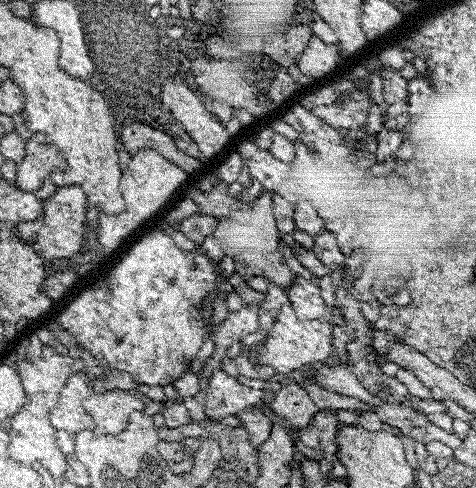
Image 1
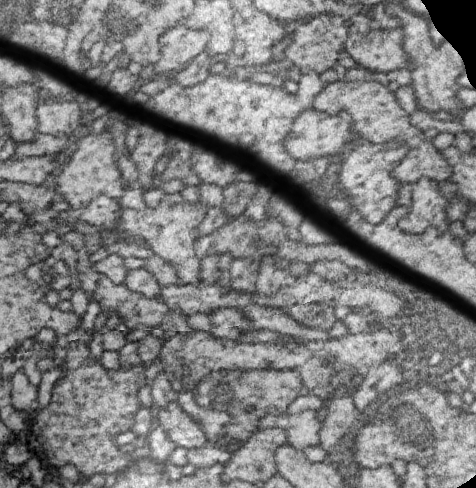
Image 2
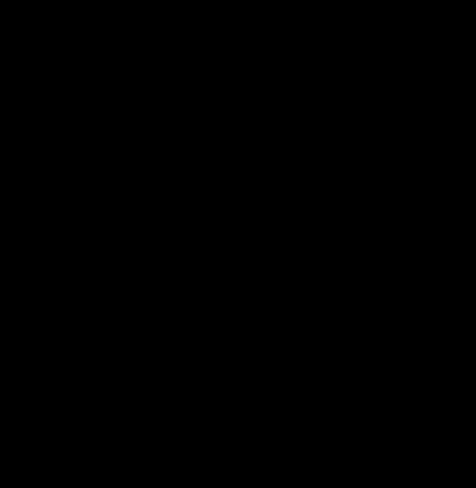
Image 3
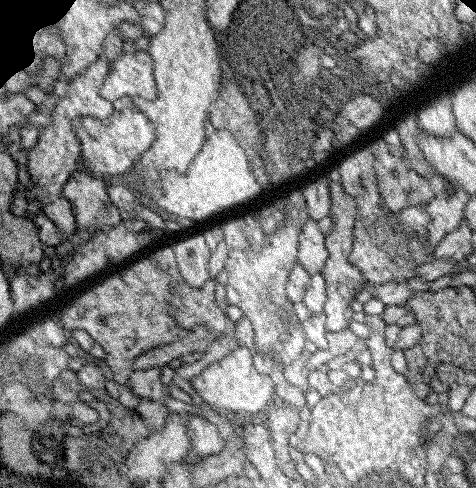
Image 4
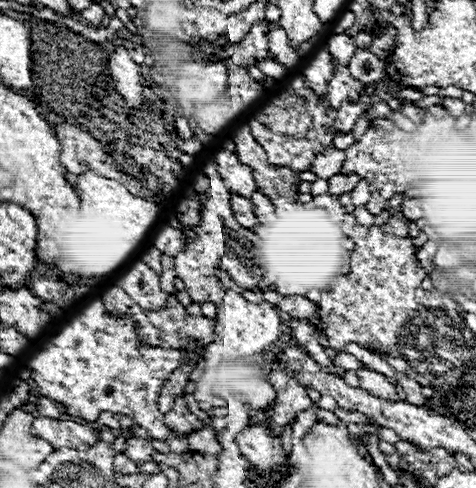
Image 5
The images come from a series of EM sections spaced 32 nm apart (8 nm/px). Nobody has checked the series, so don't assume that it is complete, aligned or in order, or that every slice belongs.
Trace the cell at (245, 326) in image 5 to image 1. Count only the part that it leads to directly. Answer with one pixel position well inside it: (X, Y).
(295, 342)

